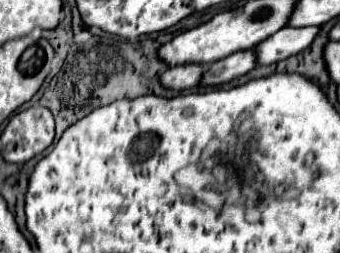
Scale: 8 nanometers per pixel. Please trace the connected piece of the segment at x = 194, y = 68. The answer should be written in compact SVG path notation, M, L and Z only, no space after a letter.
M181 64L181 66L169 66L169 70L161 76L161 84L171 90L187 90L195 88L201 82L205 66L201 64Z

